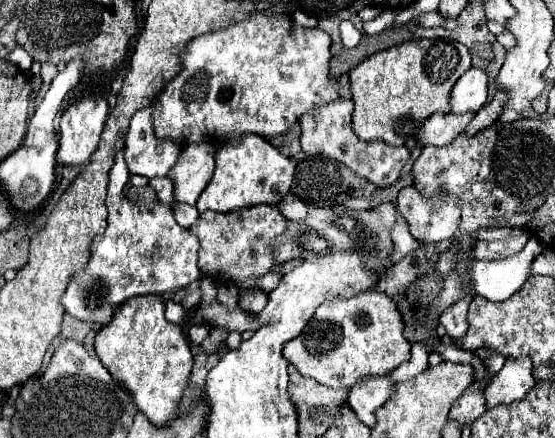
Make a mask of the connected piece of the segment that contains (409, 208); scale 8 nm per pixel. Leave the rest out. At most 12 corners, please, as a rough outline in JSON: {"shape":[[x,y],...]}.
{"shape":[[404,187],[396,207],[420,243],[452,239],[456,197],[426,199]]}

